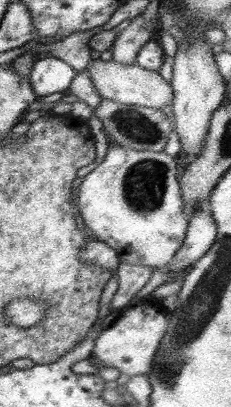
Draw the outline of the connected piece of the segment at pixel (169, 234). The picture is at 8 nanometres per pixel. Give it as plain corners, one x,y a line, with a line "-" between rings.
110,142
104,160
82,179
77,193
77,209
86,227
98,240
118,253
119,261
164,269
182,247
189,222
179,186
180,174
181,169
176,160
168,154
128,149

